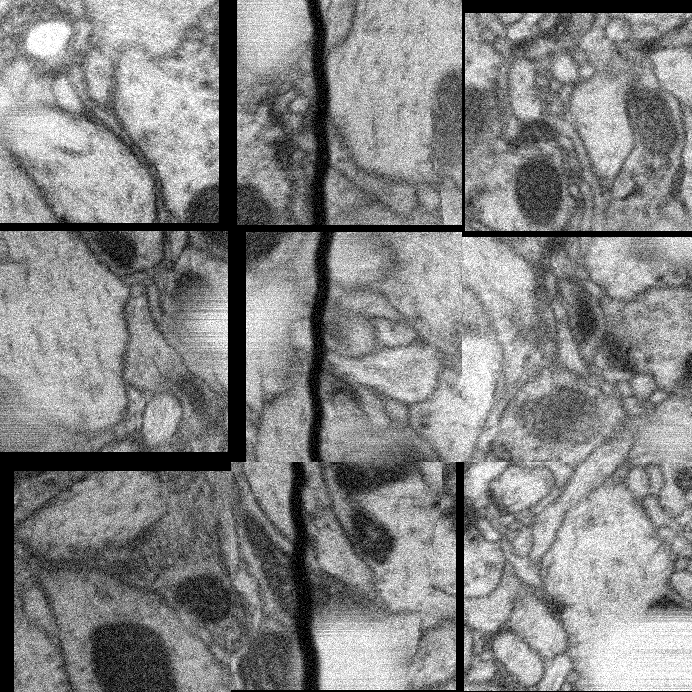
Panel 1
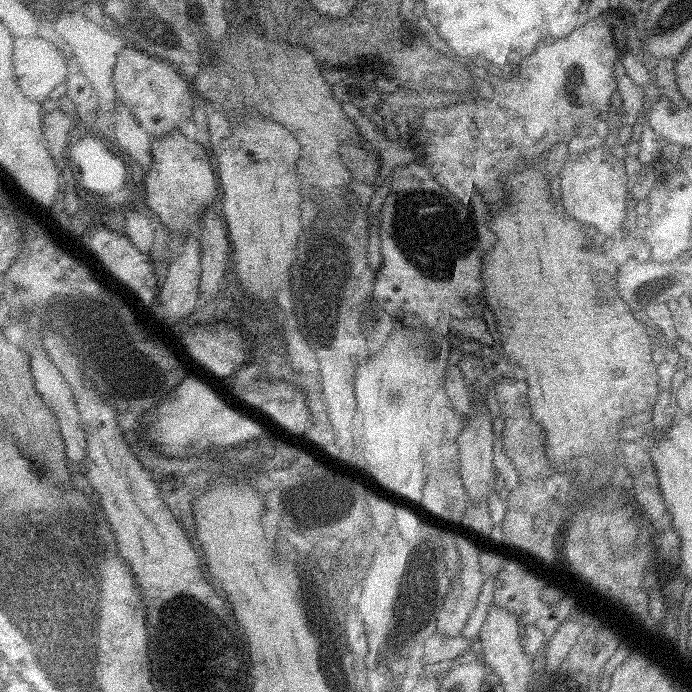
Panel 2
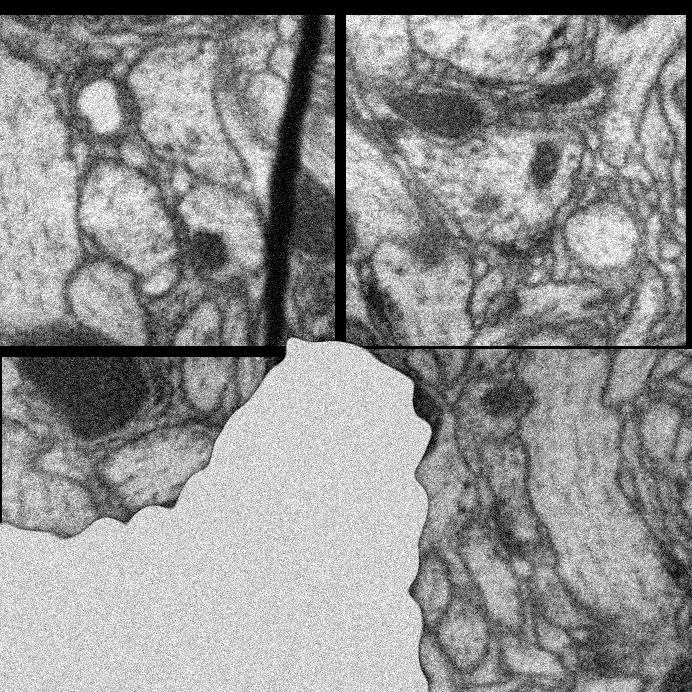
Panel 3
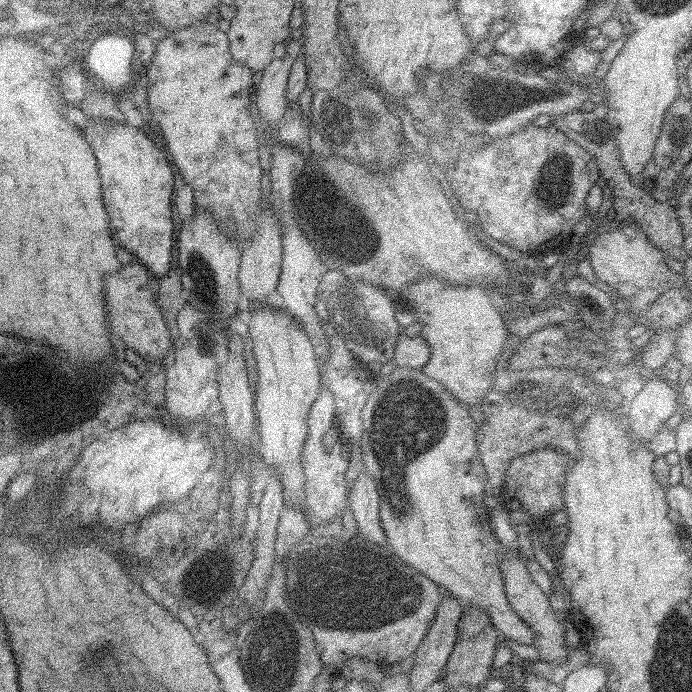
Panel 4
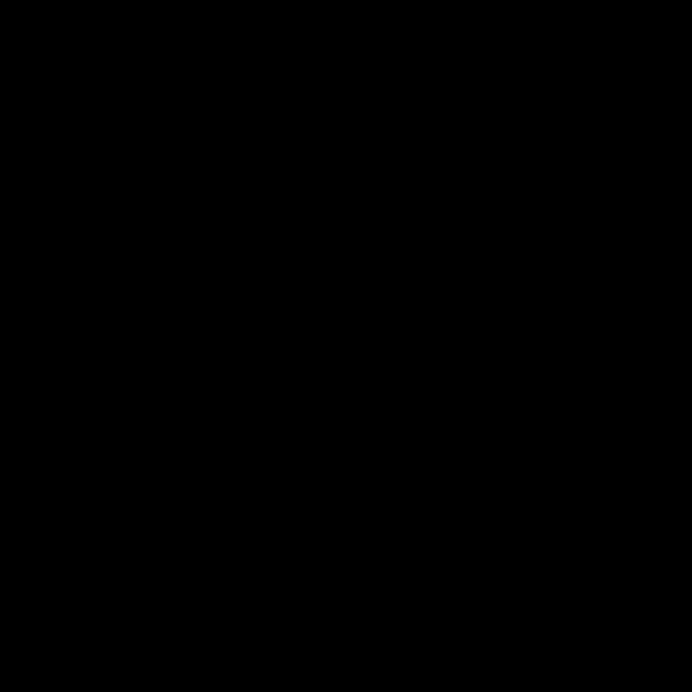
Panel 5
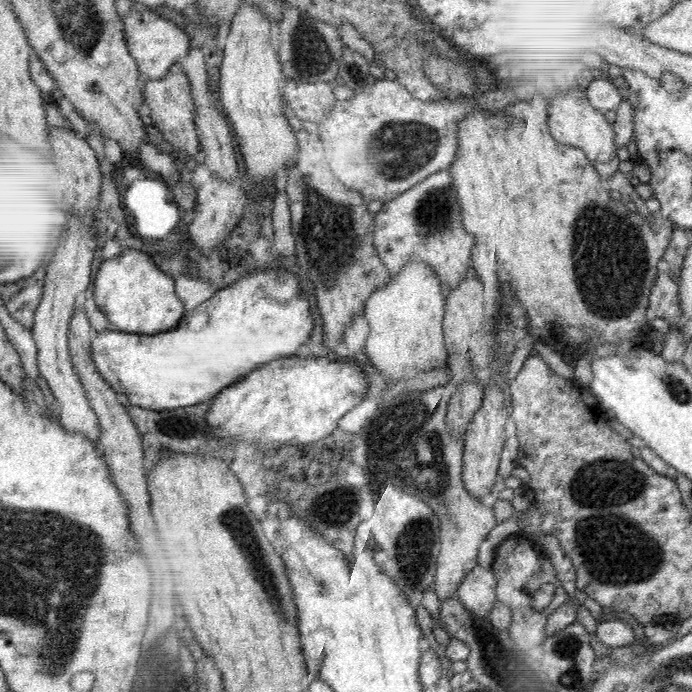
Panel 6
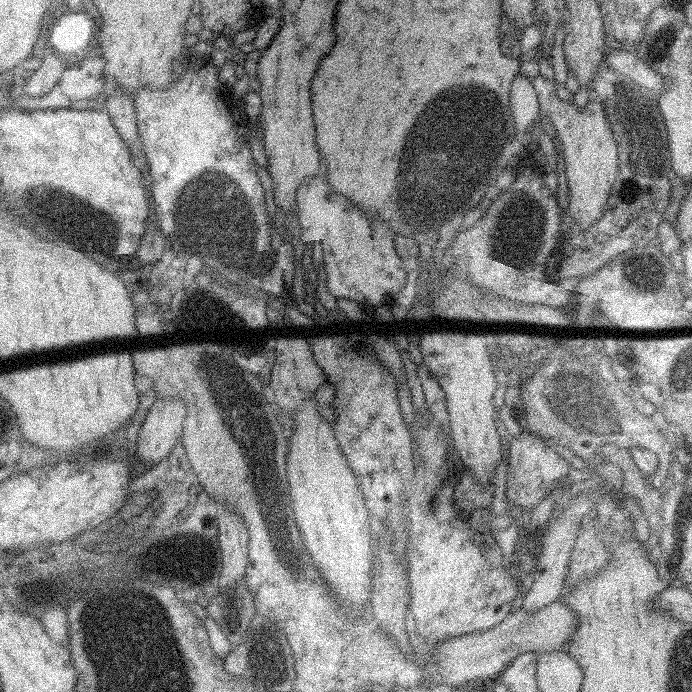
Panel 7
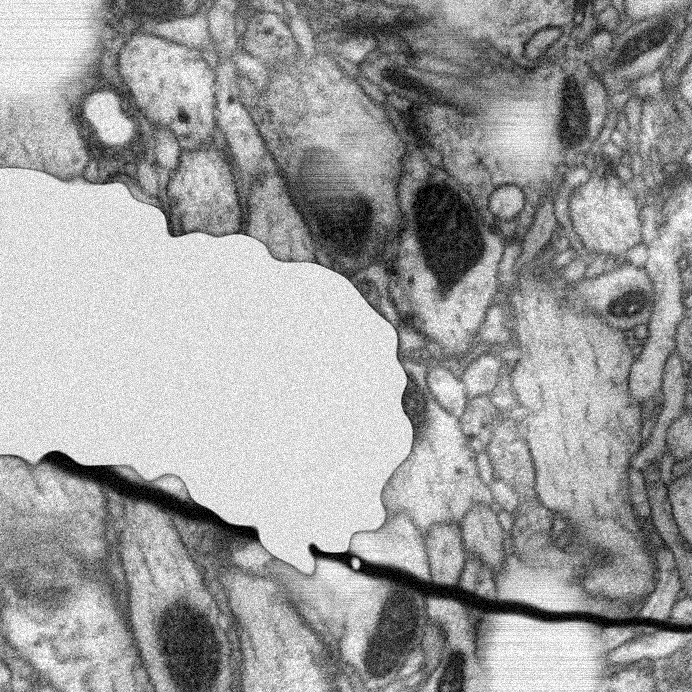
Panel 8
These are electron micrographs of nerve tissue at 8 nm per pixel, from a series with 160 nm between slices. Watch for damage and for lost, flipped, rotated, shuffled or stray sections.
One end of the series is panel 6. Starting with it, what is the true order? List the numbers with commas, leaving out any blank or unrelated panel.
6, 2, 8, 3, 4, 1, 7

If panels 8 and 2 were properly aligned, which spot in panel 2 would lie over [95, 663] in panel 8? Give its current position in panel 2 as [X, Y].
[98, 676]

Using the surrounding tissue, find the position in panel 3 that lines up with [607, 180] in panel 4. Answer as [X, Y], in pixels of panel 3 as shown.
[584, 179]

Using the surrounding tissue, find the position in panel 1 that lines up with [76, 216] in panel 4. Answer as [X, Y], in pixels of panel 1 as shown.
[72, 235]

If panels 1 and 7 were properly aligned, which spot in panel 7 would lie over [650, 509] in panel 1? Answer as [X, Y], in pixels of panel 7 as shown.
[658, 517]

